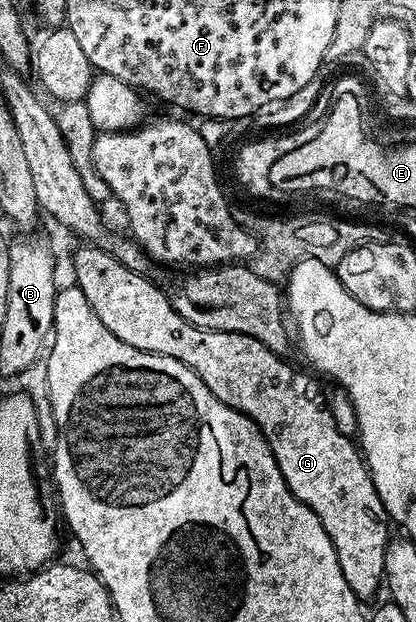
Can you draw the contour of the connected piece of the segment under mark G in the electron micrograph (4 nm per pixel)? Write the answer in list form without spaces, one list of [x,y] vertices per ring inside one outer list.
[[[85,243],[82,246],[73,257],[72,280],[81,288],[83,295],[87,295],[87,303],[91,303],[91,311],[99,315],[103,327],[107,327],[115,339],[123,339],[123,343],[139,351],[167,355],[183,363],[199,375],[215,399],[250,417],[271,447],[275,463],[279,463],[279,471],[289,490],[304,505],[311,507],[315,515],[319,515],[319,523],[323,523],[323,531],[327,531],[335,547],[335,555],[339,555],[339,567],[343,567],[343,579],[347,579],[351,591],[355,591],[355,595],[362,599],[375,596],[377,588],[382,588],[385,579],[385,556],[391,540],[389,513],[383,507],[383,499],[379,499],[379,491],[375,491],[373,477],[369,474],[360,448],[354,438],[352,441],[337,426],[332,411],[325,406],[321,398],[322,382],[312,372],[300,373],[292,369],[284,356],[273,353],[263,343],[259,343],[259,339],[251,339],[251,335],[195,327],[185,321],[179,311],[175,311],[168,292],[164,288],[161,290],[155,282],[148,281],[145,273],[136,273],[131,271],[131,267],[123,267],[123,263],[119,263],[119,259],[115,259],[108,248],[100,249],[100,244]]]

